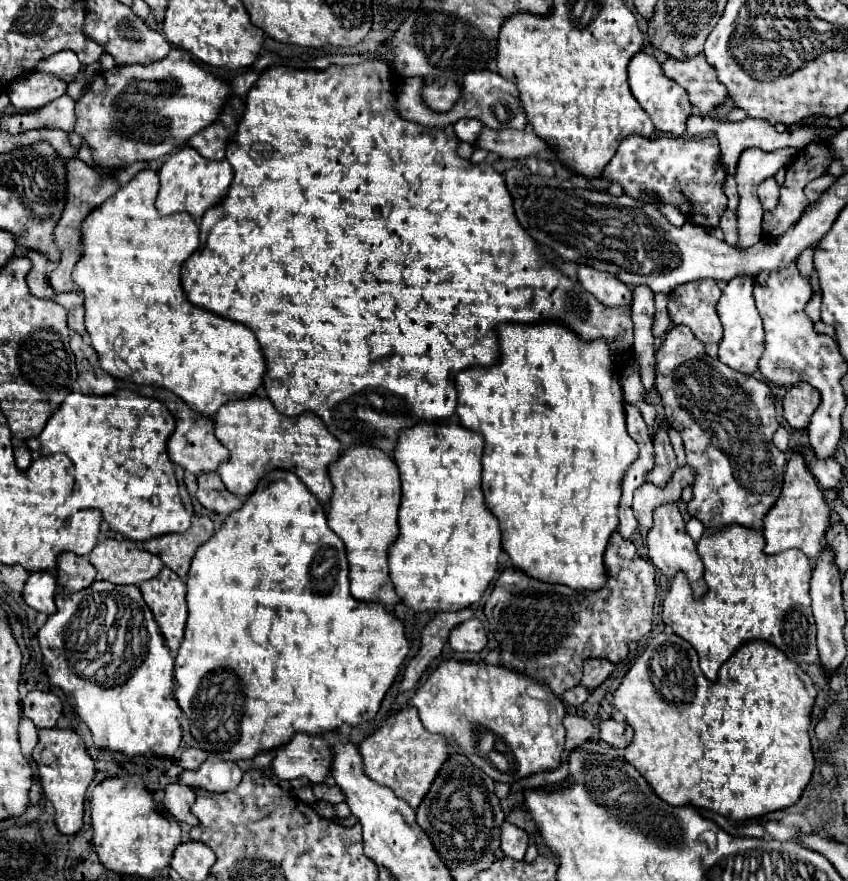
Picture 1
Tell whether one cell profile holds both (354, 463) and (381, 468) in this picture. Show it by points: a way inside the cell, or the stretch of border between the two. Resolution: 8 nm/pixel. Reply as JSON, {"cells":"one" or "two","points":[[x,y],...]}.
{"cells":"one","points":[[367,468]]}

